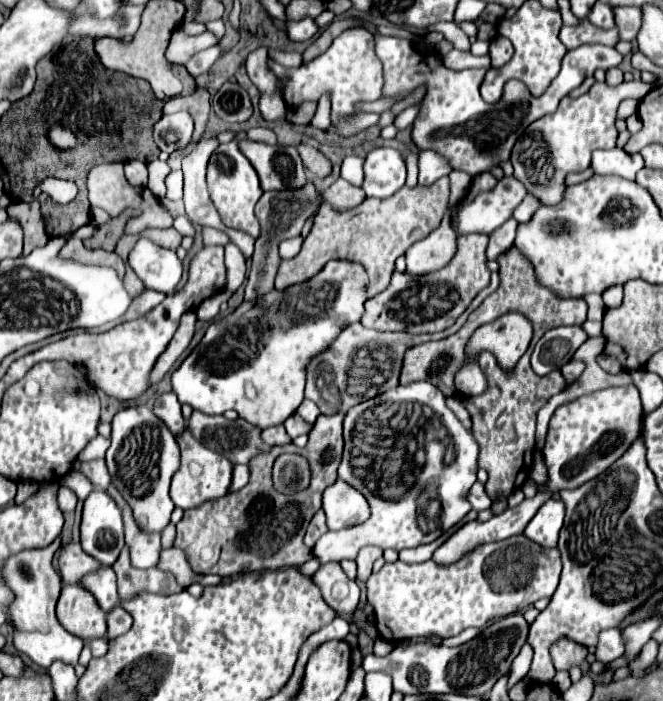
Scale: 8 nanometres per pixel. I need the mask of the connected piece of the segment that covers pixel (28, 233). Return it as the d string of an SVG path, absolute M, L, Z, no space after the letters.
M38 201L10 205L8 217L22 225L22 231L24 231L23 256L30 255L36 247L40 245L44 247L48 243L48 235L44 231L44 221L40 215Z

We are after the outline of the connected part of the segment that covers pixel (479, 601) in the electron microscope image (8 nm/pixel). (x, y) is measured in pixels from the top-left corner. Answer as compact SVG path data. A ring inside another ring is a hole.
M524 535L508 537L500 543L488 543L478 547L472 555L464 555L460 563L452 567L436 567L436 563L408 565L402 561L386 563L378 573L372 573L366 581L368 601L374 607L374 621L378 635L388 643L408 641L414 637L454 637L468 627L486 627L488 621L512 615L536 603L542 597L552 597L560 581L560 551L558 547L542 547Z

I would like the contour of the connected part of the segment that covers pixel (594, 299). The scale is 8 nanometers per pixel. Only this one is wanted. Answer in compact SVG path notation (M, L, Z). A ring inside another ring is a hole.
M590 293L590 295L584 297L584 301L588 303L588 319L590 319L590 321L602 321L604 311L606 311L606 305L604 305L604 301L602 301L602 295Z

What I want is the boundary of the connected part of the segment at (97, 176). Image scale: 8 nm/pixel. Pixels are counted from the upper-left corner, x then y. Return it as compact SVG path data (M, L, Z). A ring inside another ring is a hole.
M122 163L96 165L88 173L88 197L92 207L104 209L110 217L118 217L128 207L140 207L140 189L132 187L124 175Z

